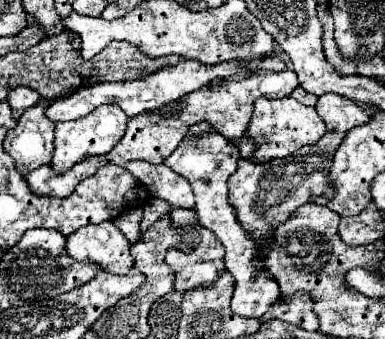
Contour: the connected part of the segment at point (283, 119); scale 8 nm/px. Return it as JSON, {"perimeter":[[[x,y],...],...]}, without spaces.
{"perimeter":[[[260,97],[254,101],[254,115],[250,127],[244,133],[256,143],[256,151],[250,155],[254,163],[266,163],[270,159],[284,159],[304,145],[314,145],[326,133],[324,121],[314,107],[306,107],[292,97],[284,99],[266,99]]]}

